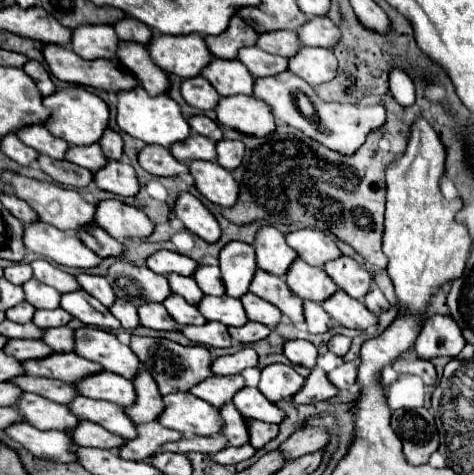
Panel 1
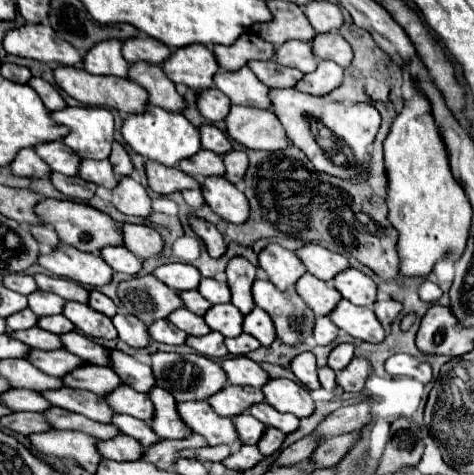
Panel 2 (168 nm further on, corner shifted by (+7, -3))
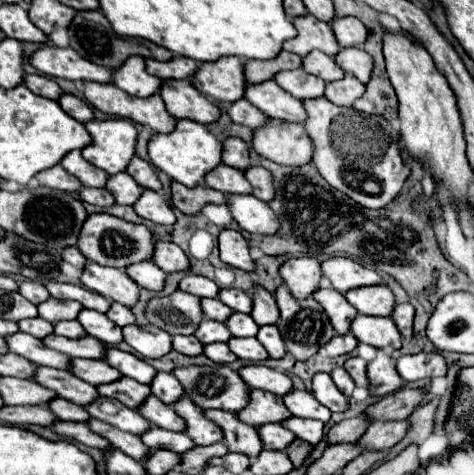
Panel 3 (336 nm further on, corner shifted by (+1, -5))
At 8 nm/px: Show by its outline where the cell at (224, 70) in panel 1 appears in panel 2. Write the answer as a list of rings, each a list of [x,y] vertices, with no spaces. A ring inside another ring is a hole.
[[[243,66],[237,72],[219,72],[215,78],[215,88],[229,94],[233,104],[239,106],[253,106],[253,108],[271,108],[269,88],[259,82],[259,78]]]

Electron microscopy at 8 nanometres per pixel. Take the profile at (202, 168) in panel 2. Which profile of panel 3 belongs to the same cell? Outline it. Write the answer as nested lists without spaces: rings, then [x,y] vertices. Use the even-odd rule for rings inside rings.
[[[219,164],[219,168],[213,168],[207,174],[205,186],[221,190],[225,194],[249,194],[251,192],[251,184],[245,180],[243,172],[227,164]]]

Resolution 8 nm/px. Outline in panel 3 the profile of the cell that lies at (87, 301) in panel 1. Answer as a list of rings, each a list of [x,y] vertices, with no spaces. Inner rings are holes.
[[[83,308],[77,316],[77,320],[81,322],[81,326],[87,330],[89,336],[97,338],[97,340],[103,340],[103,344],[107,346],[117,346],[119,342],[123,342],[123,334],[121,334],[121,328],[111,322],[105,314],[101,312],[95,312],[95,310],[87,310]]]

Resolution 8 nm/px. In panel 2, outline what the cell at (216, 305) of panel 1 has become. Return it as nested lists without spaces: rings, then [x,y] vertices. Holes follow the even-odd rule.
[[[233,304],[211,306],[205,314],[205,322],[211,330],[223,336],[239,336],[243,332],[243,314]]]

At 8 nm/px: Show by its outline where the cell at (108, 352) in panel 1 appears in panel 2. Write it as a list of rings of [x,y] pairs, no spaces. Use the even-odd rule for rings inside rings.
[[[113,350],[113,370],[117,370],[117,374],[121,374],[123,382],[127,386],[131,386],[137,392],[149,392],[155,386],[155,376],[149,364],[137,362],[133,356],[127,356],[119,350]]]

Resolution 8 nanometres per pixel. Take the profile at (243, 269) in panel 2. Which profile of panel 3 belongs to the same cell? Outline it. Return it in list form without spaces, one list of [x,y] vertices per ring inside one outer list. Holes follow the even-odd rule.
[[[255,284],[253,292],[251,292],[251,300],[253,300],[251,316],[259,326],[277,324],[279,308],[277,308],[277,302],[275,302],[275,298],[273,298],[273,294],[269,290],[265,290],[263,286]]]

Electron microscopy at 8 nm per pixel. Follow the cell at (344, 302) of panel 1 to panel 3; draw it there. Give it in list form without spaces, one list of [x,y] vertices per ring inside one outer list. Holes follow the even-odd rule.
[[[357,314],[355,320],[351,322],[351,334],[363,342],[363,344],[371,344],[375,348],[401,348],[403,346],[403,338],[395,326],[395,322],[387,316],[387,318],[379,318],[379,316],[363,316]]]

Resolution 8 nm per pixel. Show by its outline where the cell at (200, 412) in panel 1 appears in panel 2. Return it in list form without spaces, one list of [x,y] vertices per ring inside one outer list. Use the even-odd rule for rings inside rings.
[[[181,402],[179,414],[187,422],[187,426],[195,434],[205,436],[211,446],[233,444],[239,440],[233,420],[217,416],[209,402]]]

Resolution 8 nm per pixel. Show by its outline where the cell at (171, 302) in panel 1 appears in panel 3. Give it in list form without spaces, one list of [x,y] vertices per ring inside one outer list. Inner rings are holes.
[[[201,320],[199,328],[195,330],[195,338],[201,340],[203,344],[211,344],[211,342],[227,342],[231,338],[231,332],[227,330],[225,324],[219,324],[215,320]]]

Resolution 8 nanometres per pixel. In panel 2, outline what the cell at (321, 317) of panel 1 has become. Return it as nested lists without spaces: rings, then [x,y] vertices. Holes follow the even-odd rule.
[[[317,318],[317,328],[313,330],[313,338],[319,346],[331,344],[339,334],[339,328],[329,318]]]

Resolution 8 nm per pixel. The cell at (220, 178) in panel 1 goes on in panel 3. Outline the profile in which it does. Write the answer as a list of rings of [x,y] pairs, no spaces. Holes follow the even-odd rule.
[[[227,194],[227,208],[233,214],[233,220],[239,224],[239,228],[251,234],[275,234],[279,228],[277,216],[269,208],[269,204],[255,198],[253,194],[247,196]]]

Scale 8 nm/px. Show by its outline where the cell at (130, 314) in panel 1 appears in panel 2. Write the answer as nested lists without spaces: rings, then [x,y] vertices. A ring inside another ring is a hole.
[[[117,314],[113,318],[113,324],[115,324],[117,332],[119,332],[119,338],[123,342],[127,342],[129,346],[133,346],[133,348],[149,346],[149,342],[151,342],[149,330],[139,318],[135,318],[131,314]]]

